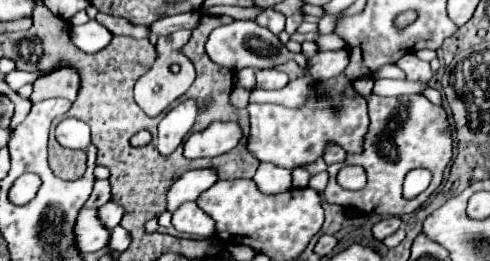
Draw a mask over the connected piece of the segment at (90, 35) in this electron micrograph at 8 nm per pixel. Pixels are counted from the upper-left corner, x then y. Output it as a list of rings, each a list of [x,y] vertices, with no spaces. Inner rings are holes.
[[[91,19],[89,23],[85,25],[79,25],[79,27],[71,27],[71,40],[81,51],[85,53],[97,53],[101,49],[105,49],[111,39],[113,39],[113,33],[103,27],[101,23],[97,23],[95,19]]]

